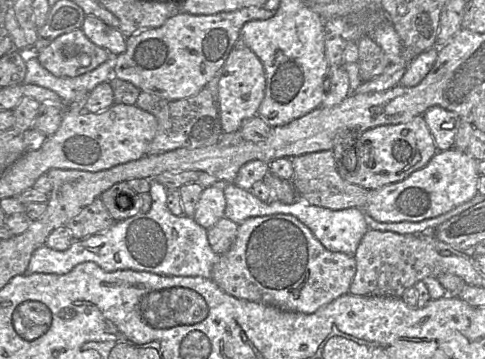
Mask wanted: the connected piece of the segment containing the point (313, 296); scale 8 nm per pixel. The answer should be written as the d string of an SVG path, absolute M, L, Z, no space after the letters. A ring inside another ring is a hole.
M273 214L246 219L238 226L234 244L212 268L211 279L227 294L282 310L311 314L337 297L347 294L356 272L353 256L327 250L312 231L291 214Z

